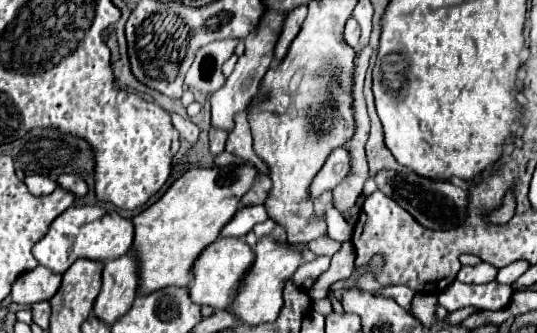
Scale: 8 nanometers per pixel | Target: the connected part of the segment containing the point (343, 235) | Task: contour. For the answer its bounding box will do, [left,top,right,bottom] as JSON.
[328,207,352,243]

